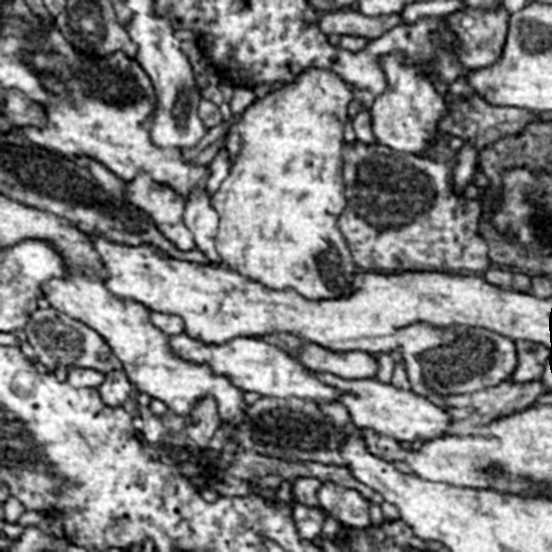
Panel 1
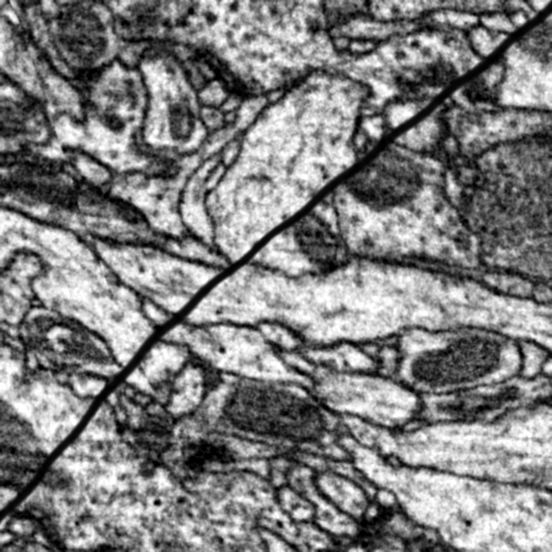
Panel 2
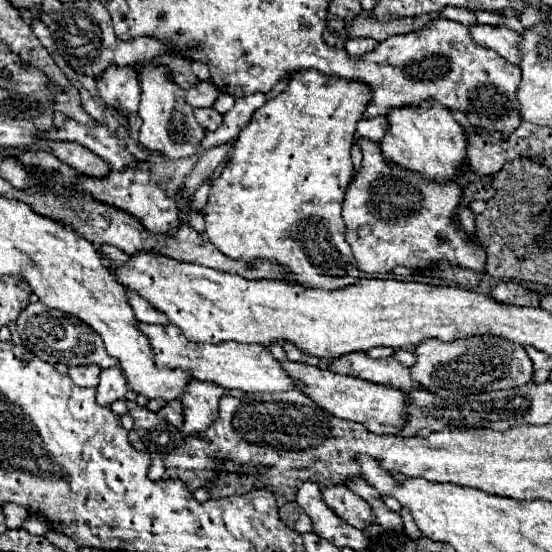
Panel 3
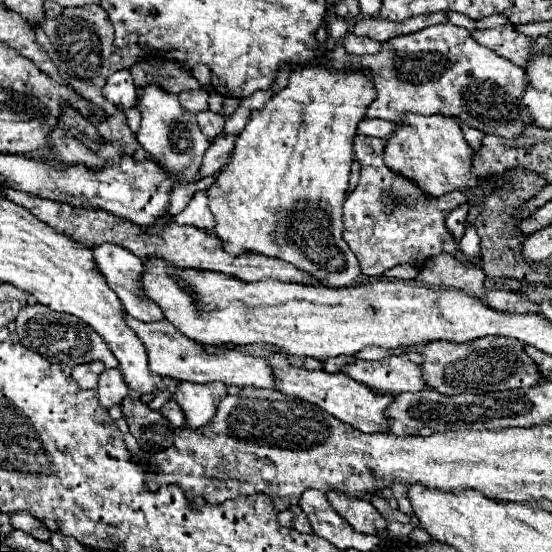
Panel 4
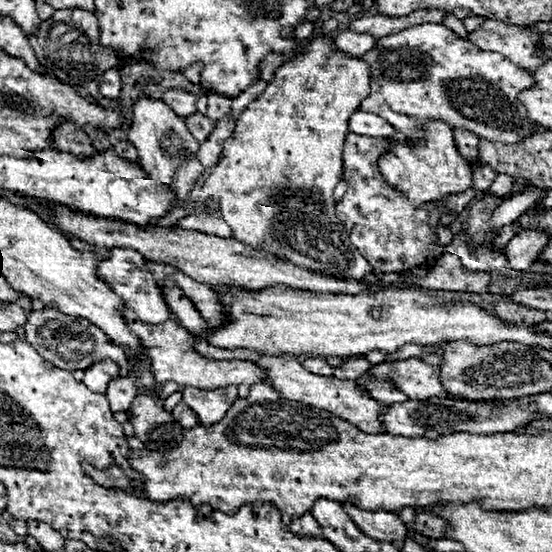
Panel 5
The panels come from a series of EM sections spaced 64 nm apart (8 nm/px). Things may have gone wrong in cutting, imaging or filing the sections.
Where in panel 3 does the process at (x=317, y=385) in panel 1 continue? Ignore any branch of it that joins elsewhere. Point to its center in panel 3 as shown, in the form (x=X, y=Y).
(x=232, y=365)

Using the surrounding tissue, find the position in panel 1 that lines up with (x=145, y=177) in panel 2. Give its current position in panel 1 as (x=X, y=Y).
(x=150, y=182)

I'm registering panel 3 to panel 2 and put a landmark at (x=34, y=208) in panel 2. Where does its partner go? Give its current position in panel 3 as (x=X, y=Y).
(x=36, y=196)

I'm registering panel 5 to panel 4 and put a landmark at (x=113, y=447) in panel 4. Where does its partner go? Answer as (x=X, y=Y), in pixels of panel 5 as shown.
(x=122, y=450)

